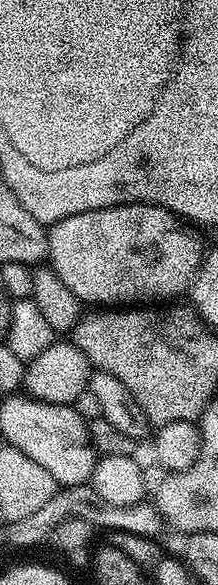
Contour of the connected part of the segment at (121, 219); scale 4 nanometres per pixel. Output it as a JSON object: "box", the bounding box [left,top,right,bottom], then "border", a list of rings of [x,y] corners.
{"box":[47,202,202,308],"border":[[[129,202],[127,206],[107,206],[101,210],[91,210],[75,214],[69,218],[63,218],[55,226],[47,231],[48,234],[48,258],[53,272],[60,277],[62,284],[74,292],[74,296],[84,304],[95,304],[100,308],[128,308],[133,304],[164,304],[169,300],[176,300],[180,293],[191,287],[192,281],[202,269],[202,249],[200,250],[200,238],[195,234],[195,229],[189,228],[177,215],[161,206],[151,206],[148,202]]]}

